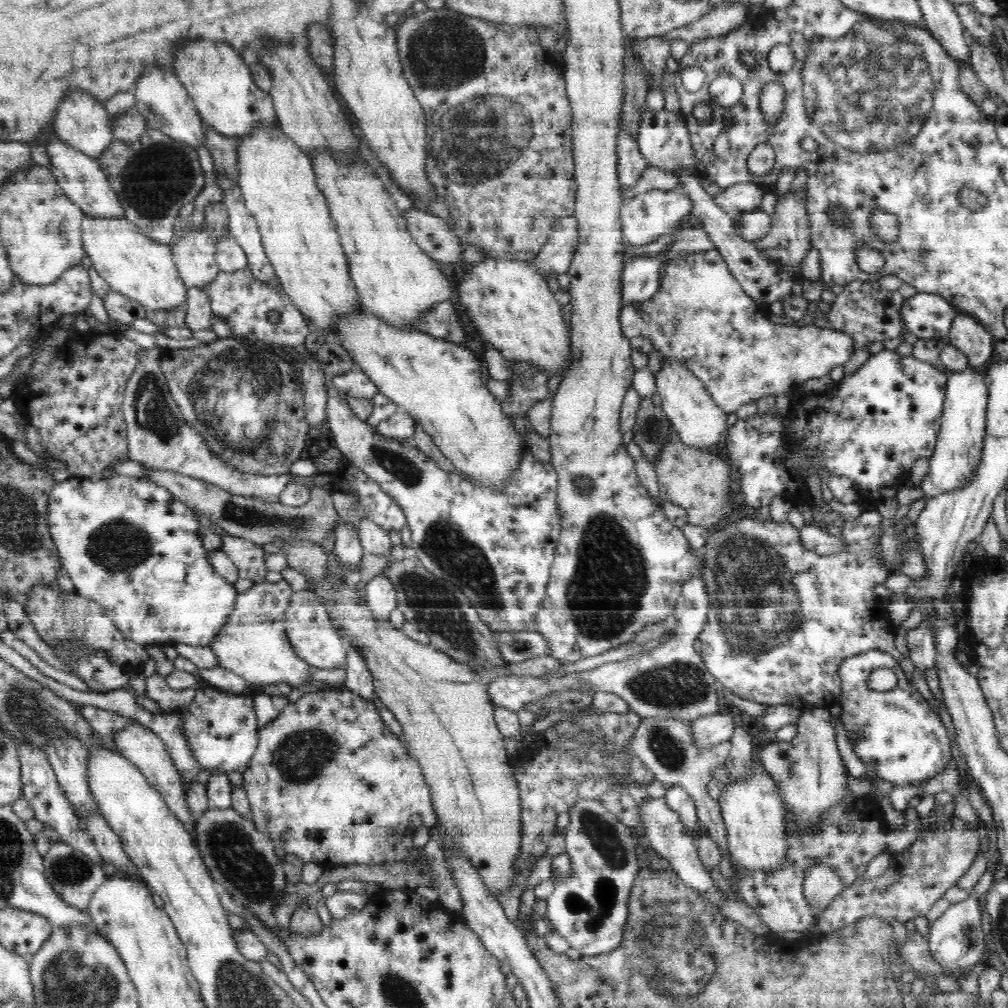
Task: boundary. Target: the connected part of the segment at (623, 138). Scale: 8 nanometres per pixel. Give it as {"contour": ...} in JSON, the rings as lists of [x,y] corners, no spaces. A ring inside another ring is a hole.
{"contour":[[[618,130],[618,144],[616,144],[616,155],[618,155],[618,180],[620,186],[629,188],[634,186],[642,173],[649,167],[644,155],[639,151],[639,144],[624,130]]]}

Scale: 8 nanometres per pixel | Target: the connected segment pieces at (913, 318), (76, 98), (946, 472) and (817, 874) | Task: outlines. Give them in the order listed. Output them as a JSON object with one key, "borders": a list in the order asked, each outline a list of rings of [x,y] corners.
{"borders":[[[[917,292],[904,301],[901,317],[919,339],[942,338],[949,333],[956,313],[957,309],[940,295]]],[[[74,92],[74,94],[66,96],[64,102],[57,106],[52,125],[55,128],[55,134],[59,136],[60,140],[70,144],[76,150],[98,159],[98,156],[108,148],[108,145],[114,139],[112,132],[113,122],[109,117],[105,104],[100,103],[95,97],[92,98],[90,94]]],[[[974,367],[948,373],[938,442],[929,459],[928,474],[919,486],[924,491],[924,501],[932,500],[934,496],[947,495],[949,492],[960,492],[960,488],[964,488],[964,484],[968,484],[972,476],[976,476],[984,454],[987,400],[988,387],[985,377]]],[[[820,863],[818,866],[807,868],[803,880],[803,893],[811,908],[815,908],[820,914],[832,900],[844,892],[844,889],[844,884],[832,871],[832,867]]]]}

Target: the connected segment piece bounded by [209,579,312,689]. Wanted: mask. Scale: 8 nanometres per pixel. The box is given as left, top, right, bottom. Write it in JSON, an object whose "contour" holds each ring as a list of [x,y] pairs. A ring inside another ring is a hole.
{"contour":[[[284,579],[276,584],[267,581],[255,583],[250,590],[239,594],[228,620],[216,634],[216,640],[209,645],[216,655],[217,664],[242,676],[249,685],[287,682],[294,689],[310,684],[310,665],[292,650],[292,643],[288,643],[284,630],[285,612],[293,594]]]}

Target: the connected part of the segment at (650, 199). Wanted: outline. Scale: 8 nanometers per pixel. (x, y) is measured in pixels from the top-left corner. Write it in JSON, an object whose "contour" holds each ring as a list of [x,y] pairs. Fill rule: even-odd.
{"contour":[[[650,189],[626,200],[620,208],[622,236],[624,242],[632,246],[644,246],[656,242],[662,234],[671,232],[678,222],[692,213],[692,199],[682,190],[661,191]]]}

